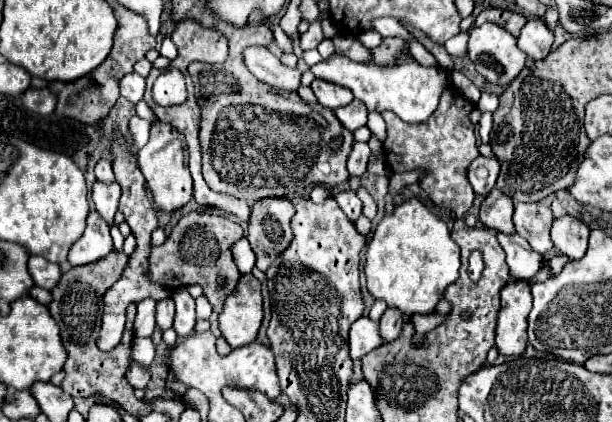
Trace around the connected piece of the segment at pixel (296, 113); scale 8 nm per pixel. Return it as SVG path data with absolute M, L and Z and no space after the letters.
M220 18L212 26L216 26L218 30L222 30L224 36L228 36L230 52L226 62L224 64L194 62L192 66L188 66L188 72L196 88L196 100L202 110L200 146L202 146L202 174L206 184L214 192L230 194L246 202L258 202L276 196L288 198L306 188L312 188L312 184L326 184L326 188L344 184L350 178L346 170L346 158L352 150L354 136L350 130L342 128L334 110L324 108L318 102L314 102L310 108L310 104L304 102L296 92L276 90L268 84L262 84L254 76L250 76L250 70L246 70L242 64L242 50L246 46L254 44L268 46L274 40L270 28L264 24L238 28Z

